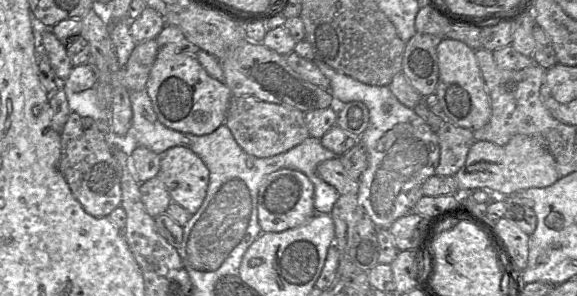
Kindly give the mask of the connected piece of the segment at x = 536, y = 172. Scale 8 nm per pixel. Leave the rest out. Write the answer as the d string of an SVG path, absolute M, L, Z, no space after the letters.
M515 135L504 145L475 140L465 164L455 175L458 192L471 194L480 188L490 188L504 195L529 188L548 187L559 178L556 161L547 150L544 140L529 135Z

